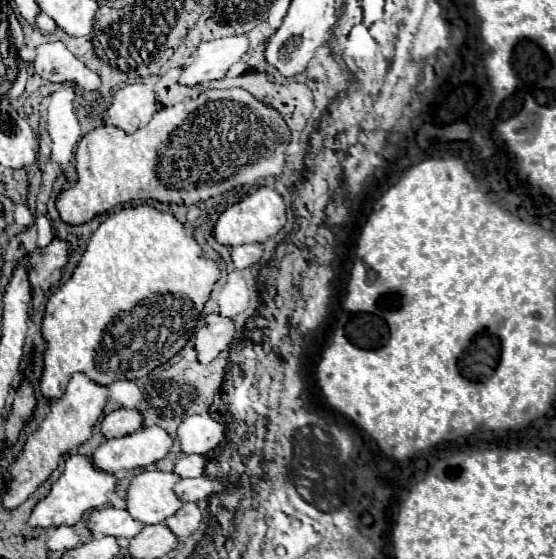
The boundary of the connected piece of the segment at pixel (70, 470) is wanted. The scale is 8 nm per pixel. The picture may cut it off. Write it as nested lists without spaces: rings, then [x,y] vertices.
[[[70,456],[66,460],[66,468],[62,476],[52,484],[50,494],[40,500],[28,520],[28,526],[32,528],[50,528],[50,526],[74,526],[84,512],[102,508],[108,504],[112,492],[116,490],[116,476],[108,476],[106,472],[100,472],[92,468],[90,460],[84,456]]]

